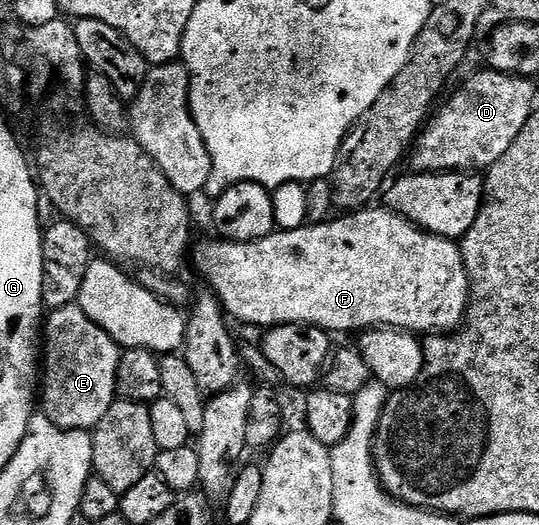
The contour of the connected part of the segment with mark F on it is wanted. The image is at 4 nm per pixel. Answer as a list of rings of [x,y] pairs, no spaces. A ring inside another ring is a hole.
[[[376,205],[371,209],[365,209],[363,211],[354,211],[348,214],[345,214],[344,219],[339,219],[339,217],[333,218],[331,221],[326,223],[314,223],[311,225],[305,225],[300,228],[296,228],[293,231],[283,231],[277,230],[275,233],[266,236],[264,239],[259,239],[253,243],[232,243],[228,239],[221,239],[219,237],[212,237],[212,240],[209,243],[200,243],[195,244],[194,250],[191,252],[190,259],[196,262],[196,271],[205,279],[207,286],[210,288],[213,295],[218,297],[218,301],[223,305],[225,312],[233,320],[237,319],[240,323],[249,323],[252,327],[260,327],[259,329],[267,329],[270,327],[277,327],[278,325],[290,325],[291,323],[305,323],[311,327],[321,327],[323,331],[329,333],[335,333],[335,331],[356,331],[355,333],[363,333],[366,331],[371,331],[373,329],[395,329],[398,331],[407,331],[409,333],[451,333],[463,324],[464,317],[468,313],[468,301],[470,298],[470,284],[468,282],[468,274],[466,273],[466,265],[462,261],[462,253],[460,252],[459,246],[451,239],[442,239],[438,235],[430,235],[428,232],[423,231],[421,227],[416,227],[408,219],[404,219],[401,215],[396,215],[394,212],[385,209],[383,206]]]

